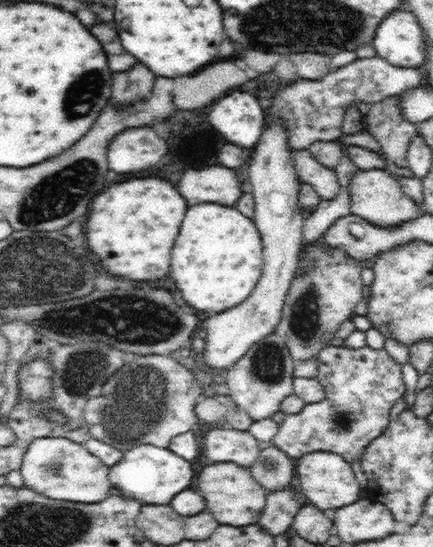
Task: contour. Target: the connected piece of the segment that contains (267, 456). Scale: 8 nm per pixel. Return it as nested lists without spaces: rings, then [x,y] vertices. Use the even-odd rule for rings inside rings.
[[[271,444],[262,447],[260,458],[248,467],[256,481],[270,491],[282,491],[290,485],[294,474],[292,459]]]

